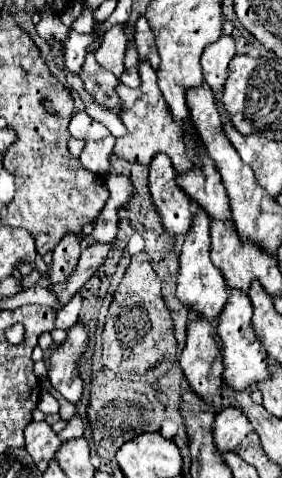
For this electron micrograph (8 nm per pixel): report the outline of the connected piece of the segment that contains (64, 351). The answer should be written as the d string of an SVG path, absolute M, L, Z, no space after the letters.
M75 323L67 331L67 341L51 353L49 381L71 403L77 403L83 393L83 381L77 371L77 359L87 347L87 329Z

